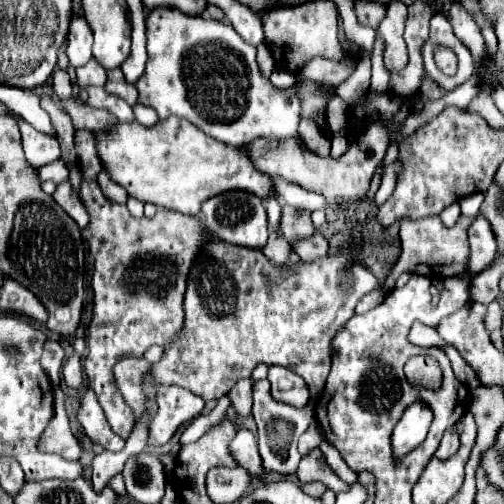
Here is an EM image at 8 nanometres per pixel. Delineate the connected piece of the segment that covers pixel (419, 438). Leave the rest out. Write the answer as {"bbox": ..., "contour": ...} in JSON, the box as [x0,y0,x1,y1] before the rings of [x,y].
{"bbox":[391,402,433,462],"contour":[[[415,402],[405,410],[403,418],[399,420],[391,436],[395,462],[399,462],[403,456],[407,456],[411,450],[415,450],[425,440],[431,420],[433,420],[433,414],[423,402]]]}

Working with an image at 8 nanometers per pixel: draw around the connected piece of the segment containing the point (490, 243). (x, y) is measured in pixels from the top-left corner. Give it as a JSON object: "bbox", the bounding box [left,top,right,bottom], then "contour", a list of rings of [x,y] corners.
{"bbox":[469,218,495,274],"contour":[[[477,218],[469,230],[469,244],[471,244],[471,262],[469,272],[477,274],[485,270],[495,254],[495,236],[491,234],[489,222],[485,218]]]}

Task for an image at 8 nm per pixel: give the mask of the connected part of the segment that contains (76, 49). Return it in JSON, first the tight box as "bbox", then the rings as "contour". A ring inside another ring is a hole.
{"bbox":[67,14,93,68],"contour":[[[79,14],[75,20],[71,20],[71,26],[69,26],[67,56],[73,68],[79,68],[91,60],[91,44],[93,44],[91,28],[87,26],[83,14]]]}

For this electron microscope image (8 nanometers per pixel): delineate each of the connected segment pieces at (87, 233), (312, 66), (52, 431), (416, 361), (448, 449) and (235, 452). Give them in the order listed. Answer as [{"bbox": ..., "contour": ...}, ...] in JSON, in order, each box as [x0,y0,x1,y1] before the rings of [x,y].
[{"bbox":[81,182,205,438],"contour":[[[85,182],[81,184],[81,198],[89,210],[91,222],[89,226],[81,232],[83,238],[89,240],[89,252],[93,252],[95,258],[95,270],[91,278],[93,286],[93,316],[91,322],[85,330],[85,340],[87,340],[87,356],[83,360],[83,372],[87,376],[87,384],[95,390],[97,400],[103,408],[107,422],[115,434],[121,438],[129,438],[133,426],[135,426],[135,416],[133,410],[125,404],[123,396],[117,390],[115,378],[113,378],[113,366],[117,364],[115,360],[121,356],[135,356],[141,358],[143,352],[153,346],[169,346],[171,339],[179,333],[183,326],[183,290],[185,290],[185,280],[187,280],[187,270],[191,268],[193,258],[201,252],[203,236],[205,236],[205,226],[199,222],[197,216],[185,216],[175,210],[163,210],[159,208],[153,218],[133,218],[123,204],[113,204],[109,202],[97,182]]]},{"bbox":[296,56,355,86],"contour":[[[345,56],[343,62],[333,62],[325,58],[313,58],[296,75],[297,80],[310,79],[320,84],[339,86],[355,70],[355,60]]]},{"bbox":[39,386,81,462],"contour":[[[60,386],[54,389],[54,414],[49,426],[41,434],[39,452],[59,454],[61,458],[71,460],[71,462],[77,462],[81,458],[79,442],[69,428],[69,418],[65,412],[64,393]]]},{"bbox":[405,356,441,390],"contour":[[[415,356],[405,364],[405,376],[411,384],[419,384],[421,388],[437,390],[441,388],[441,368],[431,356]]]},{"bbox":[433,428,459,458],"contour":[[[451,428],[447,430],[447,434],[441,438],[441,444],[437,448],[437,452],[433,454],[435,458],[451,458],[459,448],[459,436],[457,436],[457,430]]]},{"bbox":[231,428,261,476],"contour":[[[243,428],[237,430],[231,442],[231,456],[235,456],[239,466],[243,466],[251,476],[261,474],[261,458],[257,452],[257,442],[255,442],[253,432],[243,430]]]}]

